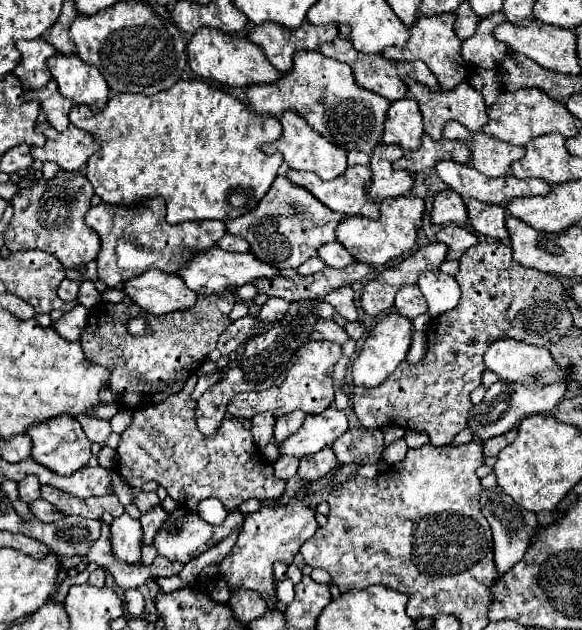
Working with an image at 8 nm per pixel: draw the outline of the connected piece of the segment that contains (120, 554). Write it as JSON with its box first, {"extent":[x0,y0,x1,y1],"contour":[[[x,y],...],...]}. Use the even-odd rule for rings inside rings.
{"extent":[111,513,141,563],"contour":[[[127,513],[113,519],[111,523],[111,549],[113,557],[127,563],[141,563],[141,525],[137,519],[131,519]]]}

